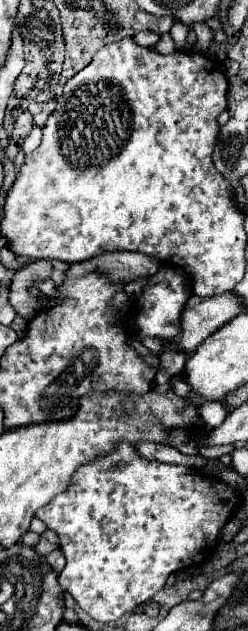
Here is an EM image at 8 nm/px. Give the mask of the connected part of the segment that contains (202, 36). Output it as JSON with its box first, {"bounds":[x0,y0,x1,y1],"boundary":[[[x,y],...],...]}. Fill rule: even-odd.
{"bounds":[192,23,213,54],"boundary":[[[195,23],[192,25],[192,29],[197,35],[197,43],[192,47],[192,52],[203,54],[213,40],[211,29],[205,23]]]}

